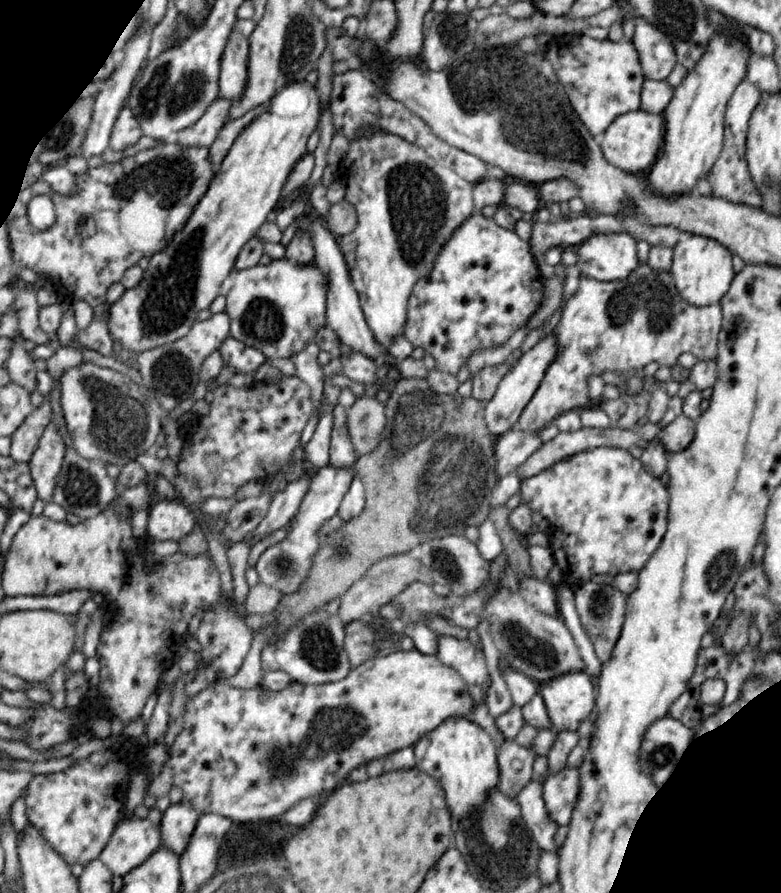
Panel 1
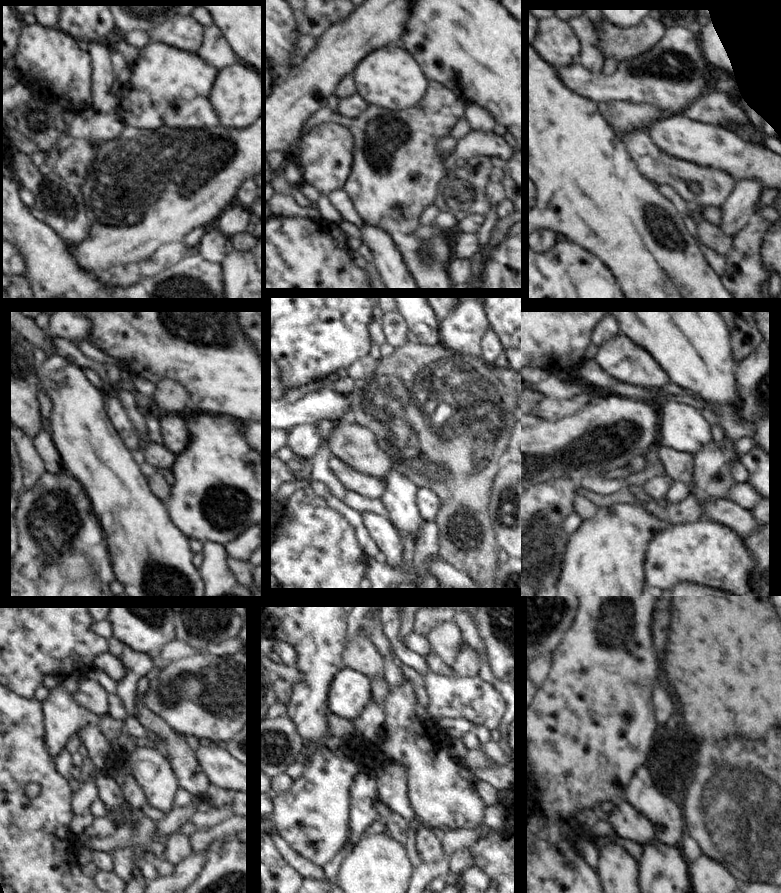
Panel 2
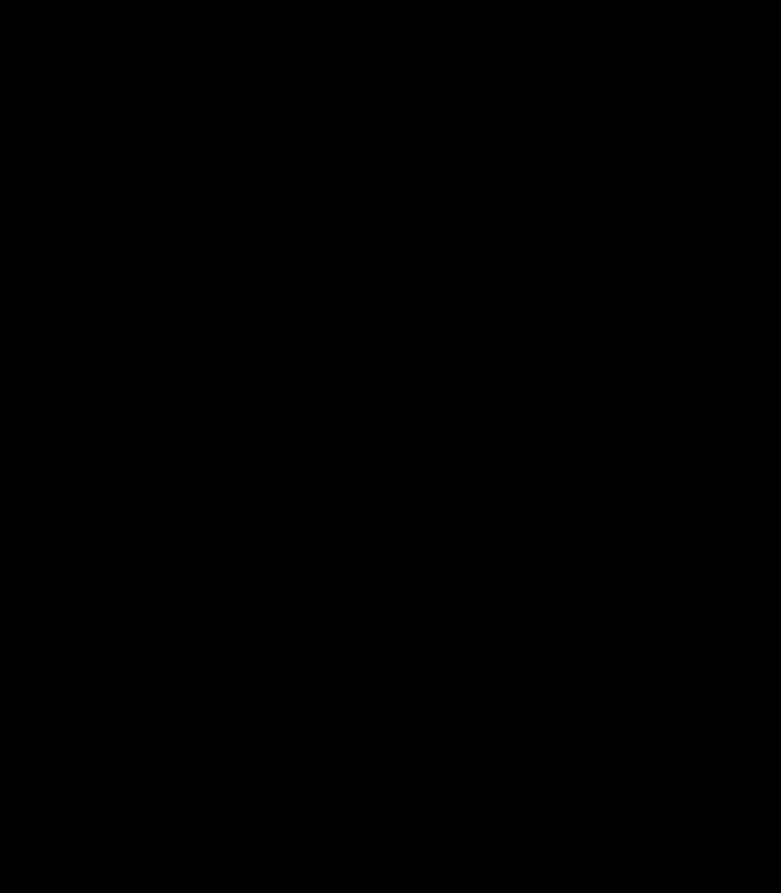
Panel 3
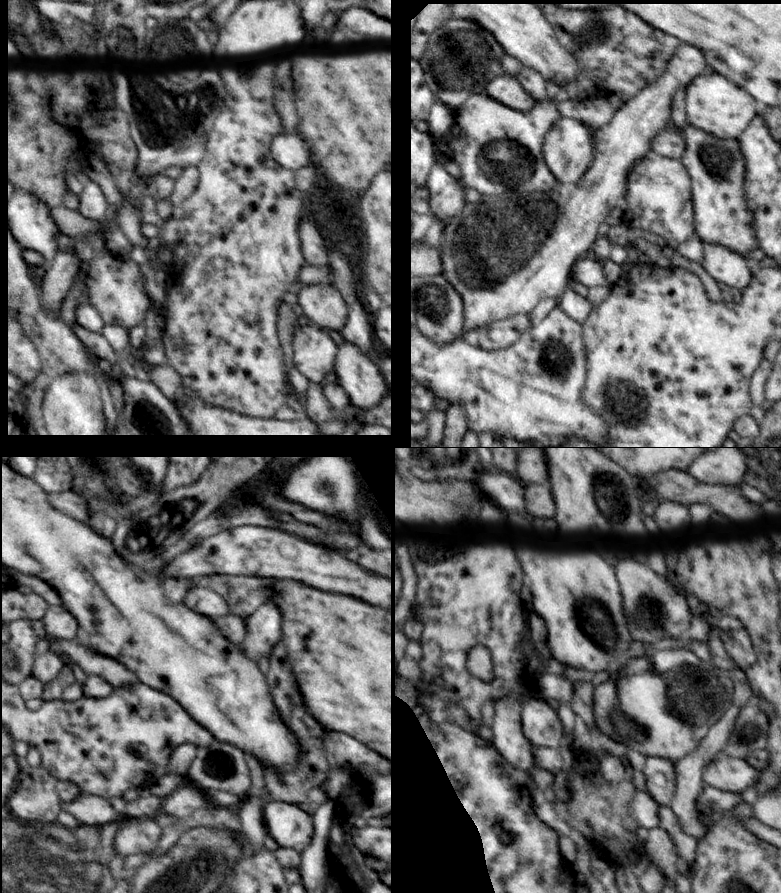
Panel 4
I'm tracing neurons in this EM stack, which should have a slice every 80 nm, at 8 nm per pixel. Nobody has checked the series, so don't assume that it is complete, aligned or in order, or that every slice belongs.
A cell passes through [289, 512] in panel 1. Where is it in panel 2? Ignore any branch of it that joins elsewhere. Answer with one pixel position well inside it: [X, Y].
[380, 530]

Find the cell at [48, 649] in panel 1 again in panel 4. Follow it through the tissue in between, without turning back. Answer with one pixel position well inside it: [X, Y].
[72, 417]

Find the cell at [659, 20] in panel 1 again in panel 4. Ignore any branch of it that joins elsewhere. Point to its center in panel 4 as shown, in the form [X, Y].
[460, 59]

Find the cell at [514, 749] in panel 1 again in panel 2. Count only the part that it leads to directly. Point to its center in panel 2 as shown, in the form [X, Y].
[740, 520]

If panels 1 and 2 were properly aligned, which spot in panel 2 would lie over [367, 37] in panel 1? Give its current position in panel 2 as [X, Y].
[24, 274]

